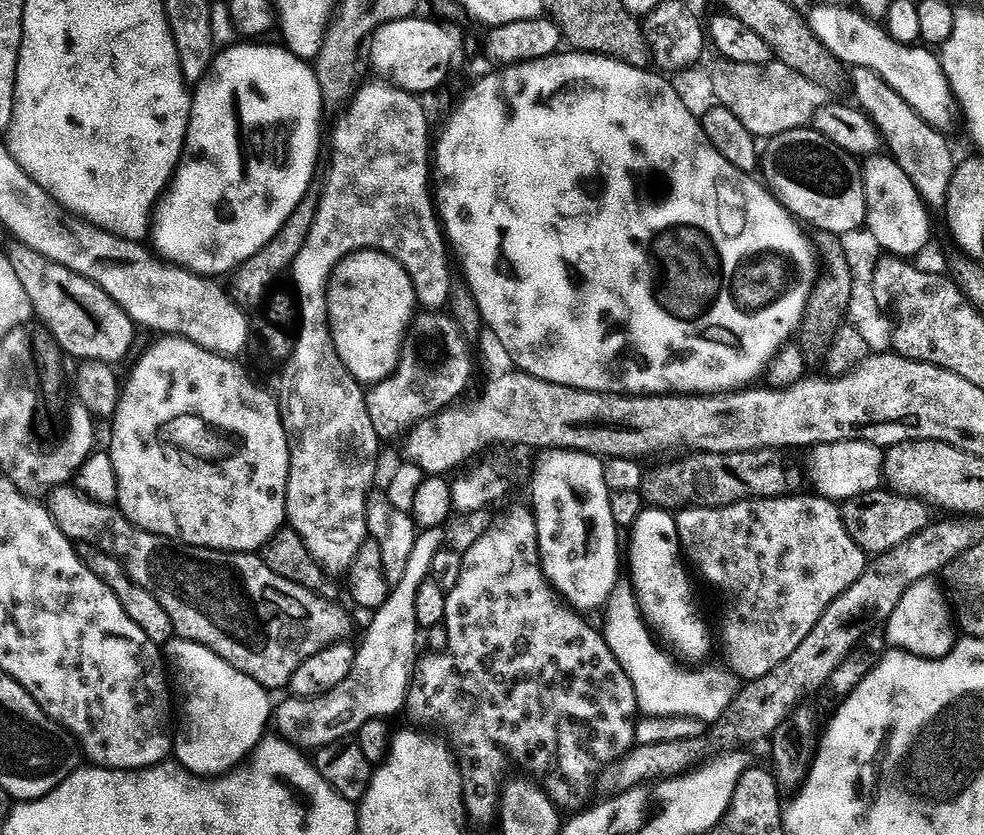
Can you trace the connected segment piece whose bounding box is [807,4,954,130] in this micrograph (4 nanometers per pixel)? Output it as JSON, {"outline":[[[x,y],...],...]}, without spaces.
{"outline":[[[820,4],[813,12],[807,13],[808,24],[841,65],[868,68],[876,72],[933,128],[947,130],[952,124],[954,97],[943,72],[941,57],[931,47],[896,41],[883,23],[863,11],[857,11],[839,8],[836,4]]]}

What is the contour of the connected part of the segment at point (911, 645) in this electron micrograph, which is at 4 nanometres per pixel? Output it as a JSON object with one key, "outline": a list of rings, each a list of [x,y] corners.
{"outline":[[[939,579],[920,580],[906,590],[893,616],[886,621],[891,647],[911,652],[929,660],[941,660],[951,655],[958,643],[958,624],[954,619],[954,608],[950,596],[944,593]]]}

